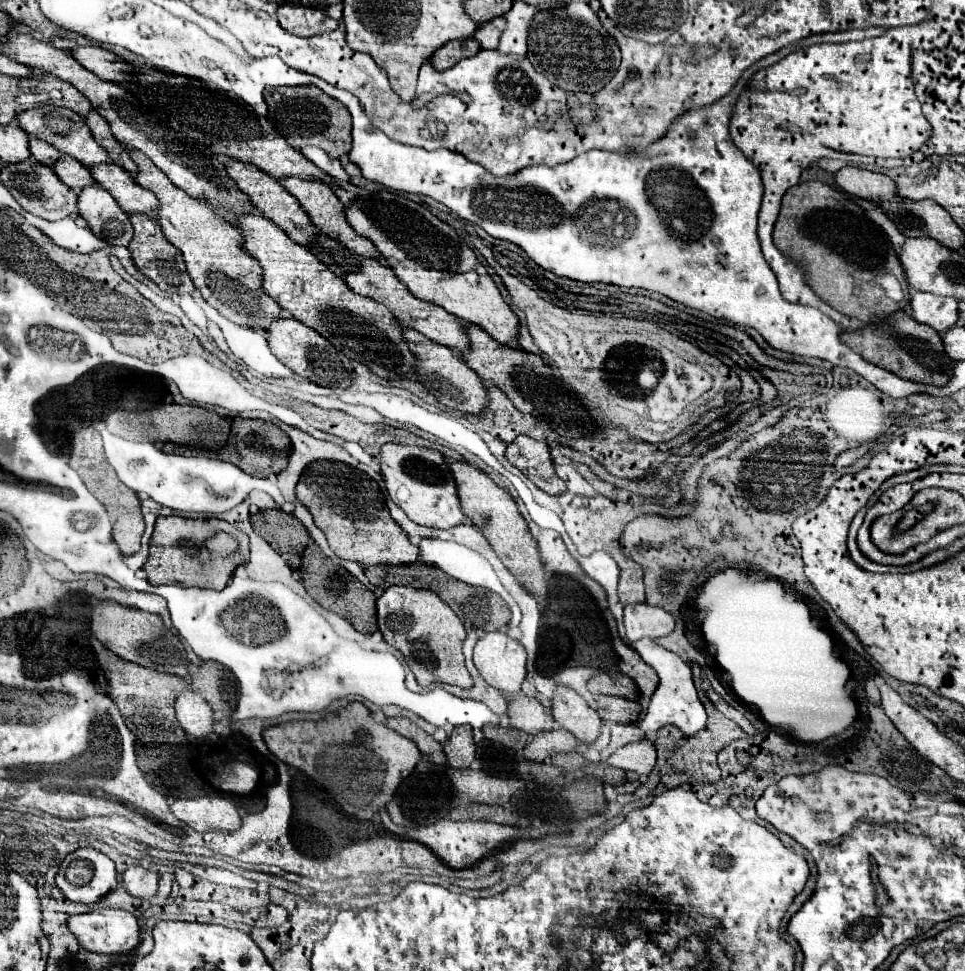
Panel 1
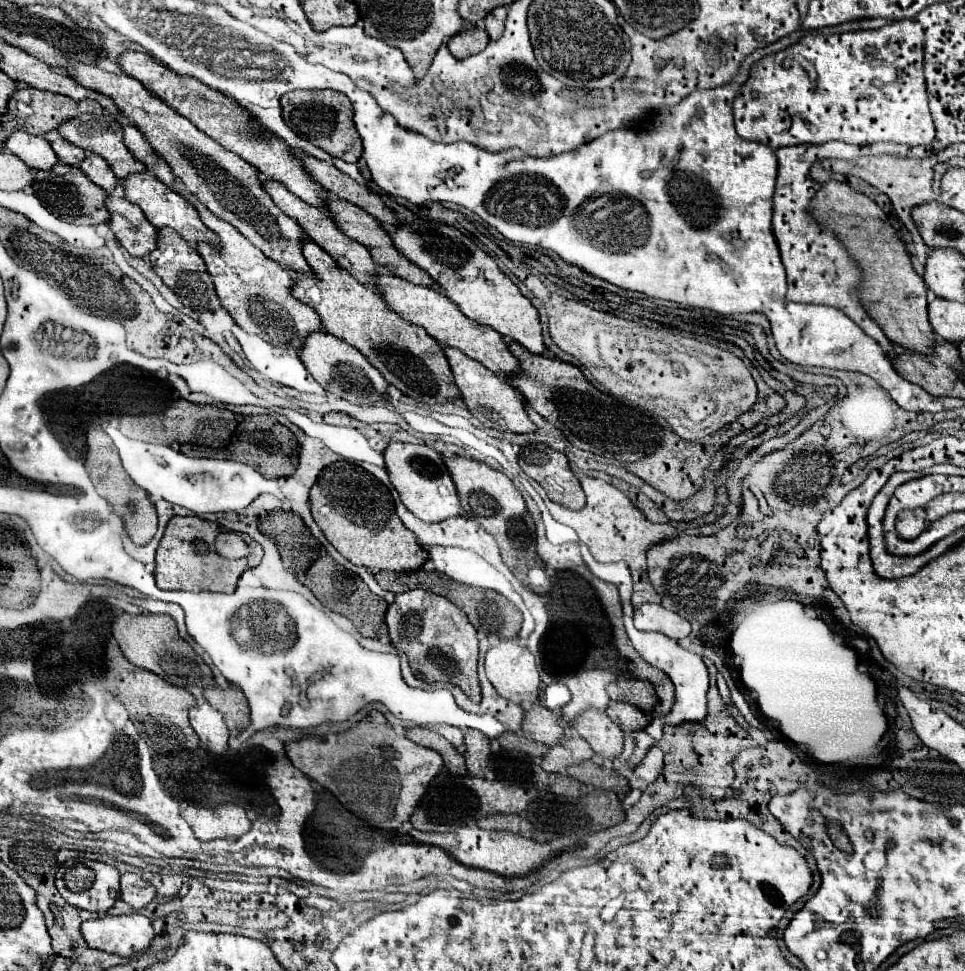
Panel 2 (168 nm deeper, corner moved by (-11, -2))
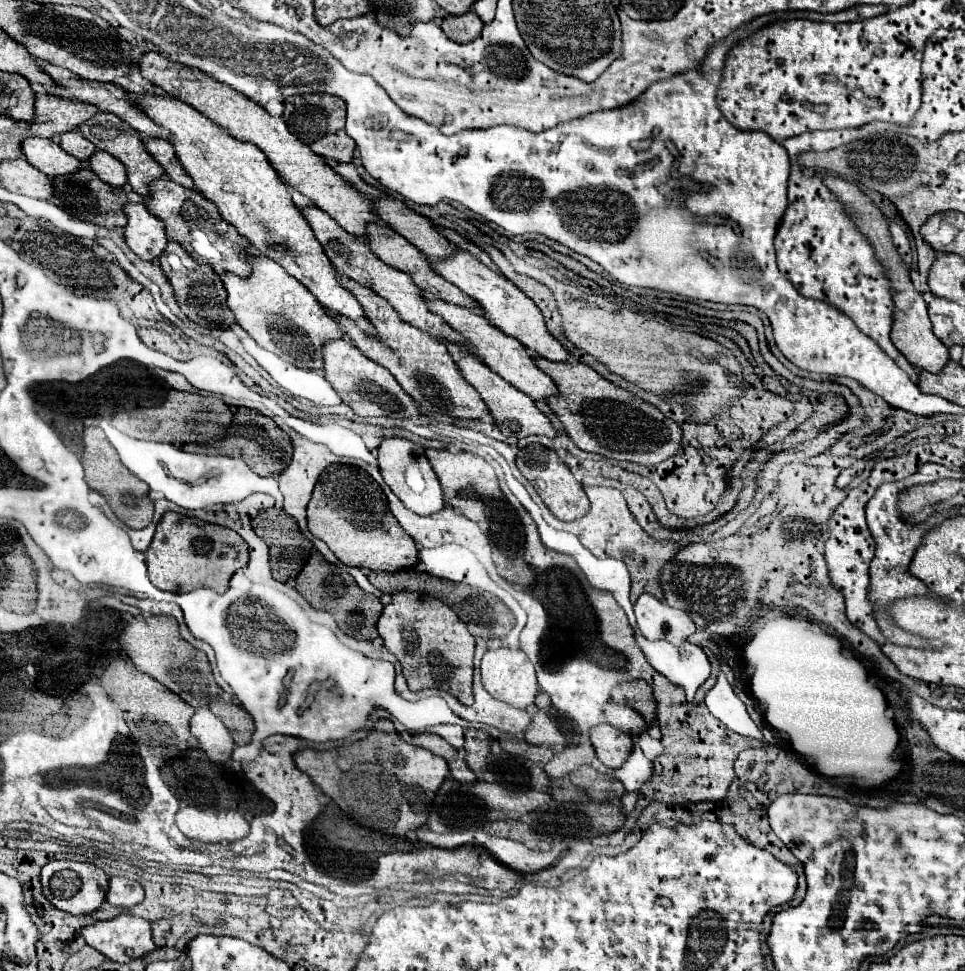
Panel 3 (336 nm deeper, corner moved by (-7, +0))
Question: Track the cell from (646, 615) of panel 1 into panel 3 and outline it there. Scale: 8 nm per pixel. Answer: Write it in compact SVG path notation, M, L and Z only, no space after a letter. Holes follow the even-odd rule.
M642 594L634 604L640 632L648 640L668 640L674 646L682 646L694 632L692 618L678 608L672 608L652 594Z

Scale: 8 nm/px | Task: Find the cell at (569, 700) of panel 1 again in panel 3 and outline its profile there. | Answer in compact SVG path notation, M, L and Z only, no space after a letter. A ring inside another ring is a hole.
M600 724L596 728L590 730L590 740L594 744L596 756L602 764L606 764L608 768L620 768L628 754L634 748L632 736L610 726L610 724Z

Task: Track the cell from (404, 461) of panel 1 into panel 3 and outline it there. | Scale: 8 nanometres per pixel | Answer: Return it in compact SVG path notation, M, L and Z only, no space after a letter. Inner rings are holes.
M404 438L382 440L382 444L378 448L378 468L380 468L384 482L390 486L390 490L400 498L400 502L408 510L412 510L420 516L428 516L428 514L434 514L444 508L444 496L440 490L440 482L420 444L414 444Z

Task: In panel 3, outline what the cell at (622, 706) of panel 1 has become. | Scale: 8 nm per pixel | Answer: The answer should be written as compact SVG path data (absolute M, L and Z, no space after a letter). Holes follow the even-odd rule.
M608 702L604 706L604 714L606 714L606 722L630 736L640 736L642 732L646 732L648 724L644 722L644 718L630 706L626 704L616 704L616 702Z

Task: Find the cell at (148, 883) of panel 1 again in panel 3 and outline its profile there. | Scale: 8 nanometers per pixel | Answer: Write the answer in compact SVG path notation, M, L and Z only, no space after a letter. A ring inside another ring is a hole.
M110 878L106 902L118 908L132 908L144 900L144 888L130 878Z

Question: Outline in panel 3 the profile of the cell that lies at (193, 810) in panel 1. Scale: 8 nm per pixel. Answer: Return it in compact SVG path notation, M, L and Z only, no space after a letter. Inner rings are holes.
M182 806L176 814L176 826L192 840L200 842L234 842L250 832L250 824L236 810L198 810Z

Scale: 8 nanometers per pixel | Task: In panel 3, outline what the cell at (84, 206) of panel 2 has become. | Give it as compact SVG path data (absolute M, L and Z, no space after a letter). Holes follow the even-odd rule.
M80 168L74 174L54 178L56 198L64 204L64 208L68 212L72 212L72 216L76 216L84 222L92 222L96 226L106 226L106 228L120 228L120 226L126 226L126 222L128 222L128 218L124 214L124 206L128 204L128 196L124 190L122 192L120 190L122 188L110 186L110 184L106 184L106 188L104 188L104 182L96 174L92 174L90 168ZM120 194L122 194L122 198L120 198Z

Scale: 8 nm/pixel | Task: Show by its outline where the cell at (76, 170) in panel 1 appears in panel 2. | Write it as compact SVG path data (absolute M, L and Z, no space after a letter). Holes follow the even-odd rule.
M88 154L88 156L82 160L80 170L86 172L86 176L88 176L96 186L100 186L102 190L106 190L108 194L114 192L118 180L116 180L114 172L110 170L110 166L108 166L100 156Z

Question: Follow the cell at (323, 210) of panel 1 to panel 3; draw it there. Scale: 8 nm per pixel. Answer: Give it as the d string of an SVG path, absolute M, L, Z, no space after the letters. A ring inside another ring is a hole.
M374 222L374 224L368 228L368 246L370 246L372 250L376 250L374 254L376 254L382 262L386 262L386 264L390 264L390 266L394 266L394 268L410 274L410 276L414 278L414 282L418 284L418 288L422 288L426 294L432 294L434 298L444 300L444 302L450 302L450 304L456 304L456 306L478 308L478 302L474 302L474 298L462 294L454 284L446 282L442 276L438 276L438 274L432 270L432 264L428 262L428 258L426 258L416 246L412 246L404 236L400 236L398 232L394 232L390 226Z

